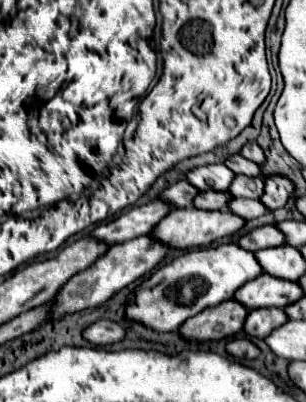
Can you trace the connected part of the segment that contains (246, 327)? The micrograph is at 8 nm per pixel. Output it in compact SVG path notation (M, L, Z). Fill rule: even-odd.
M257 308L247 314L247 320L243 324L243 332L263 340L285 322L287 322L287 316L281 308Z

